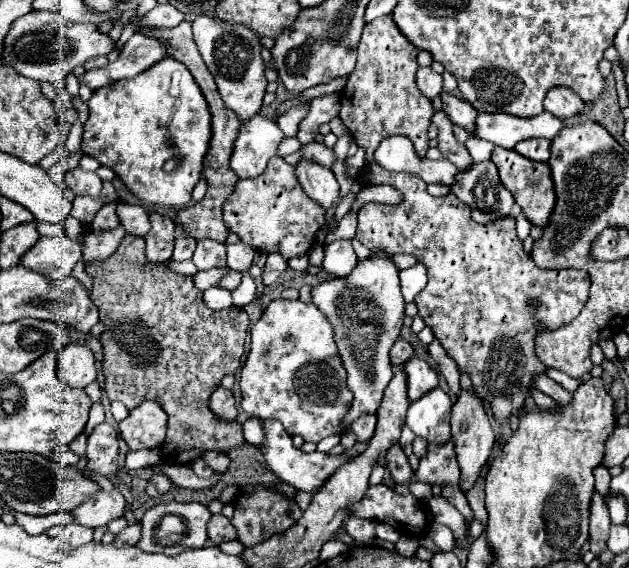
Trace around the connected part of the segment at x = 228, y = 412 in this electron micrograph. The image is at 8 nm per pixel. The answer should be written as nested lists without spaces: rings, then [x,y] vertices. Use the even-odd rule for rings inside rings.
[[[218,387],[212,397],[210,397],[210,409],[216,413],[216,417],[220,419],[234,419],[236,417],[236,401],[230,389],[226,387]]]

